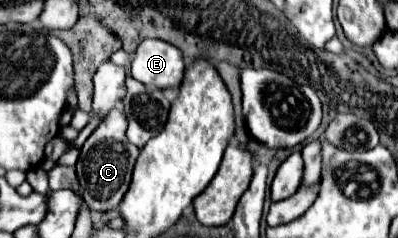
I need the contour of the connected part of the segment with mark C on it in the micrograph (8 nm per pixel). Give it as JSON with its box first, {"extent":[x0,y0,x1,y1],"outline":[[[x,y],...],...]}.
{"extent":[77,109,139,211],"outline":[[[111,109],[107,113],[107,119],[99,123],[99,127],[89,135],[89,139],[81,147],[81,155],[77,161],[77,177],[81,183],[79,195],[85,199],[87,207],[93,211],[115,209],[129,189],[131,173],[133,173],[135,159],[139,155],[139,149],[127,141],[125,129],[127,129],[127,119],[123,111]]]}

